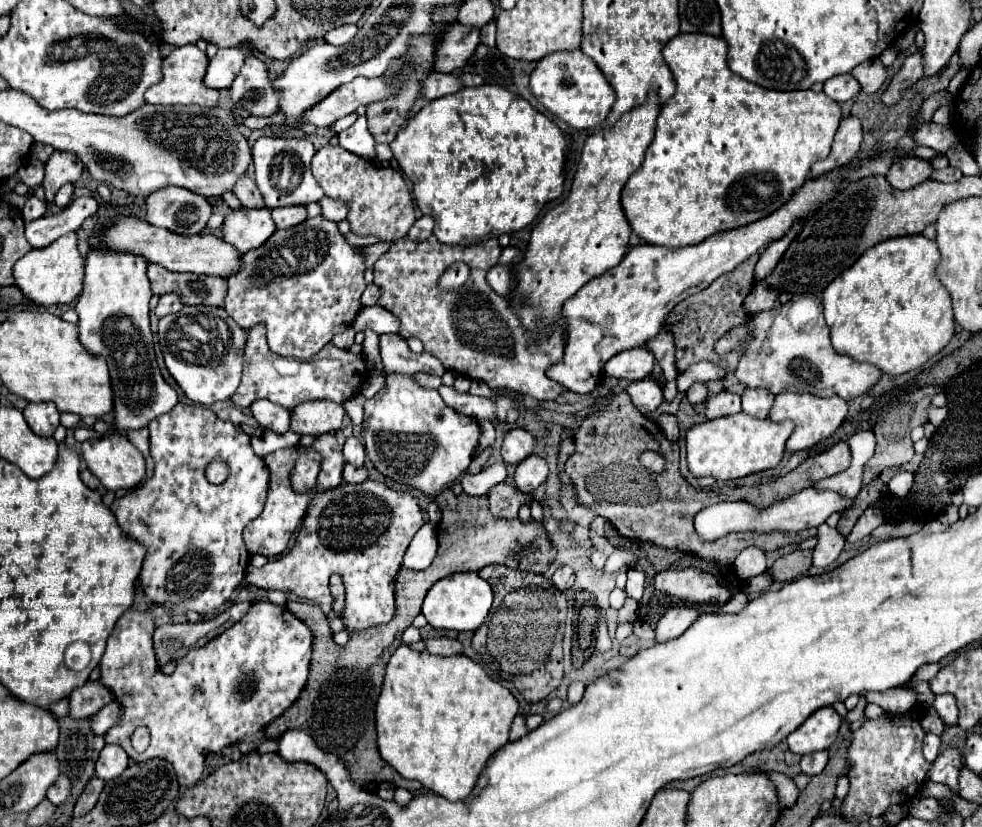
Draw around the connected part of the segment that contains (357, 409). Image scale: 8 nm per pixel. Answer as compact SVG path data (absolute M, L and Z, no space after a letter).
M354 395L350 397L346 403L344 403L344 411L346 415L350 417L350 421L354 425L362 425L362 417L364 417L364 403L366 403L366 397L364 395Z

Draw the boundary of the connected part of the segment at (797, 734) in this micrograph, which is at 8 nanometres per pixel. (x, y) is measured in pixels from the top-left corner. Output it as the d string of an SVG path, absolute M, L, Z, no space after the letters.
M822 707L812 713L796 731L792 731L786 743L790 751L798 755L824 751L836 741L840 725L842 717L834 711L834 707Z

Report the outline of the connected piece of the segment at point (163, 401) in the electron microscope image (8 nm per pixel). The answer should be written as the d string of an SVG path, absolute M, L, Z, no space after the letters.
M90 251L84 263L84 289L76 303L78 313L78 331L80 331L80 343L86 347L86 351L94 357L104 357L110 367L110 379L112 379L112 391L114 391L114 423L96 423L94 431L100 435L106 433L120 433L126 435L126 431L144 429L152 419L170 413L174 405L178 403L176 391L164 381L160 375L160 367L156 363L154 355L154 343L152 343L152 331L150 331L150 315L148 315L148 301L152 297L150 283L146 277L146 261L136 255L126 253L96 253Z

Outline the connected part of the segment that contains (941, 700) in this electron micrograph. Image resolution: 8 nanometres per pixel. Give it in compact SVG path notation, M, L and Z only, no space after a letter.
M952 693L936 695L932 707L938 711L938 715L944 719L946 725L954 725L958 721L958 709L956 709L956 697Z

